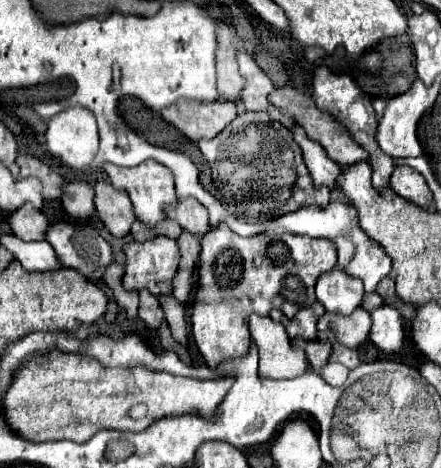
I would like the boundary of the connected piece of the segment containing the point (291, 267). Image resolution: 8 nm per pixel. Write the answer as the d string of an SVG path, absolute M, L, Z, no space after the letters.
M220 224L218 228L210 230L202 238L202 252L200 252L200 282L198 292L192 306L192 336L194 342L204 356L206 364L210 368L218 368L226 360L244 358L250 352L250 330L248 330L248 318L250 314L268 316L270 310L278 308L288 318L292 318L298 308L312 306L316 300L314 284L316 280L332 270L336 266L336 244L324 238L310 238L310 236L296 236L296 234L284 234L280 240L268 240L264 236L252 236L242 238L234 234L226 224Z

